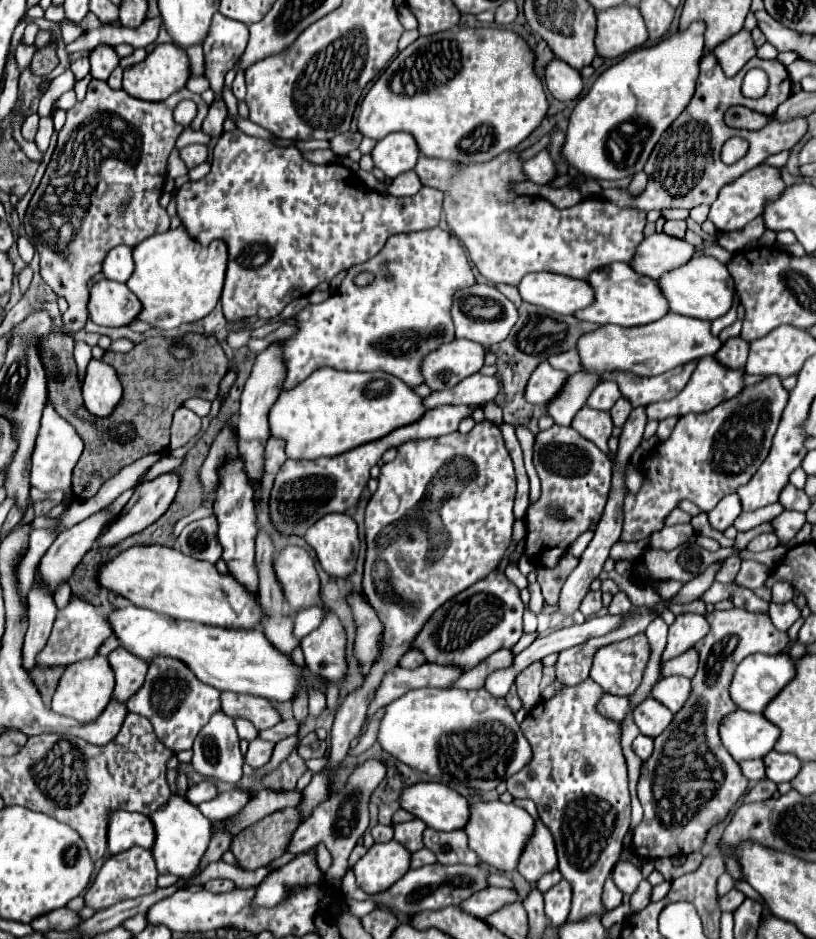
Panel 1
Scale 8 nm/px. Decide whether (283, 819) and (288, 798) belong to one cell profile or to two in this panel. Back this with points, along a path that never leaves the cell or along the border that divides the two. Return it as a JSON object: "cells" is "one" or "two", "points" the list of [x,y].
{"cells":"two","points":[[235,835],[272,812],[277,812],[284,808],[297,807]]}

